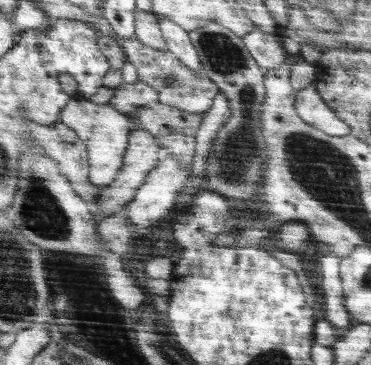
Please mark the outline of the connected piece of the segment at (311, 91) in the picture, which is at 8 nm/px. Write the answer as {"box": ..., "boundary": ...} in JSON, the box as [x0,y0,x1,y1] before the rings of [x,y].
{"box":[296,84,350,137],"boundary":[[[309,84],[296,92],[296,111],[302,120],[313,127],[320,128],[327,135],[337,137],[350,134],[349,125],[323,102],[316,90],[316,84]]]}

